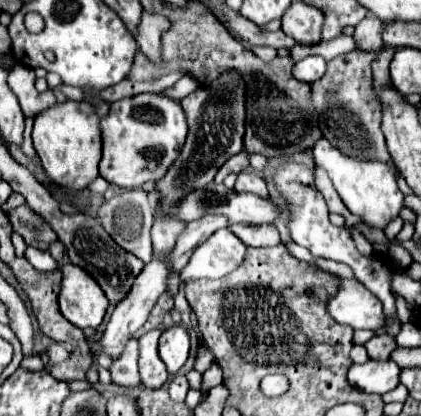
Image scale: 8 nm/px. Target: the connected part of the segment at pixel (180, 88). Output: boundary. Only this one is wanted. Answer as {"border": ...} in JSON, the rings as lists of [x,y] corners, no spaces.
{"border":[[[185,75],[185,77],[181,77],[173,87],[165,89],[163,93],[173,95],[173,99],[183,99],[183,97],[187,97],[189,93],[193,93],[193,89],[197,89],[197,87],[199,87],[199,83],[197,83],[191,75]]]}

